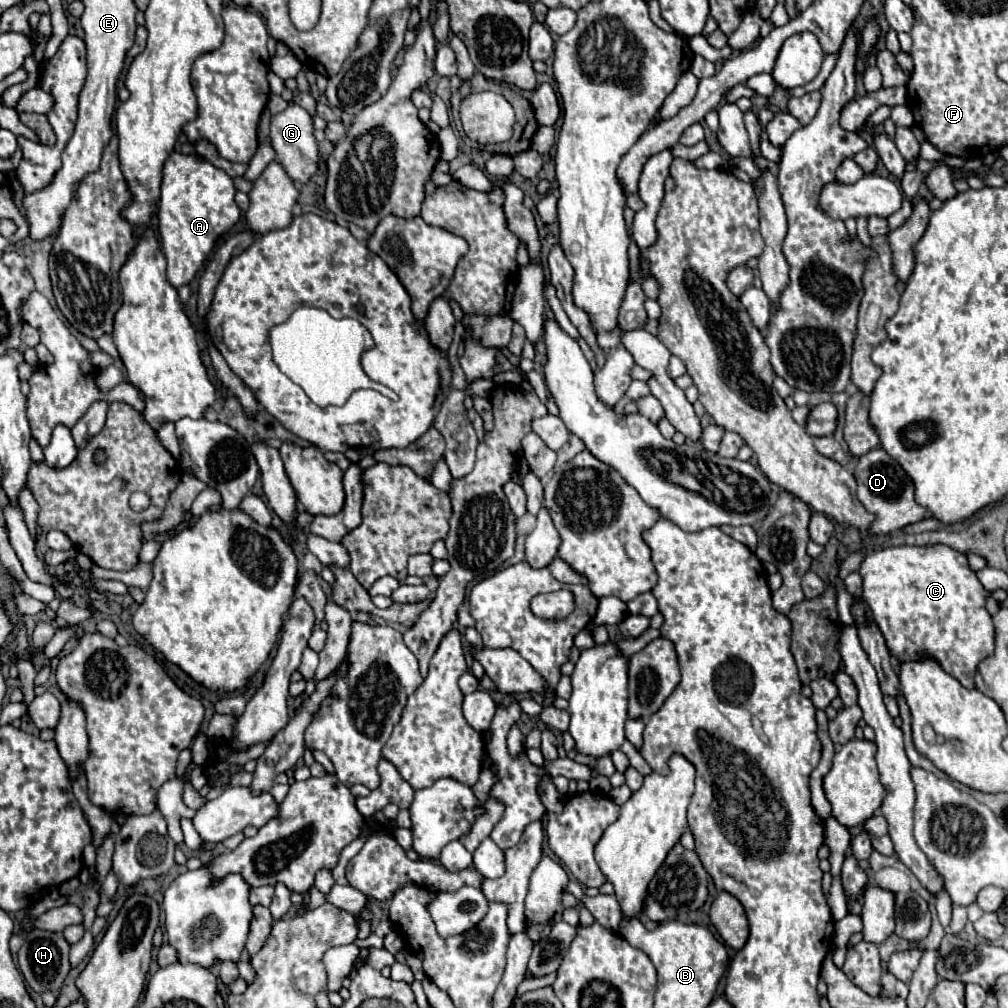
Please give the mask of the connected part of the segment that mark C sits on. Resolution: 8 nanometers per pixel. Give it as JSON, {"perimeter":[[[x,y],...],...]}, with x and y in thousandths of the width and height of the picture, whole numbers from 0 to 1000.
{"perimeter":[[[894,541],[882,543],[876,547],[862,549],[854,561],[856,570],[856,596],[864,604],[868,618],[878,630],[884,650],[892,656],[910,656],[910,654],[928,654],[936,664],[951,674],[955,682],[967,684],[967,666],[971,656],[985,650],[987,644],[987,624],[985,614],[977,604],[977,592],[981,590],[971,578],[967,568],[959,561],[959,553],[939,541]]]}

